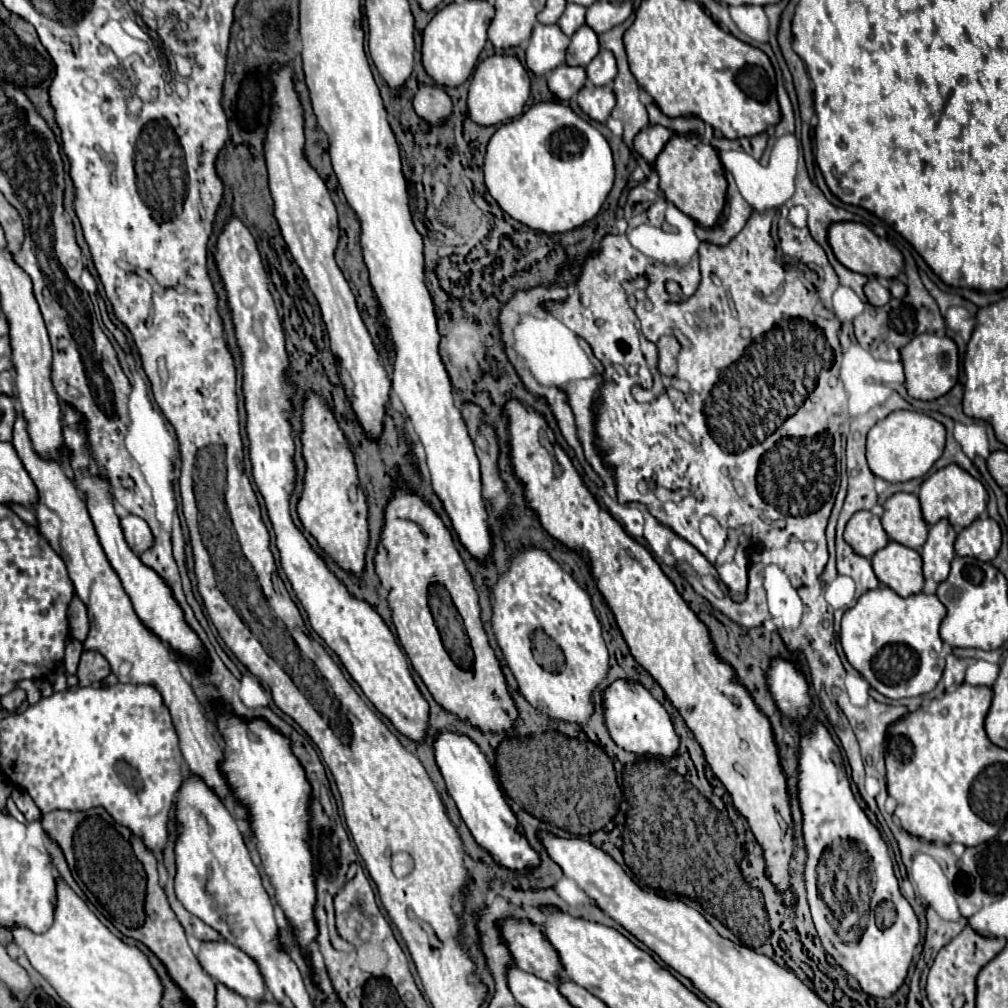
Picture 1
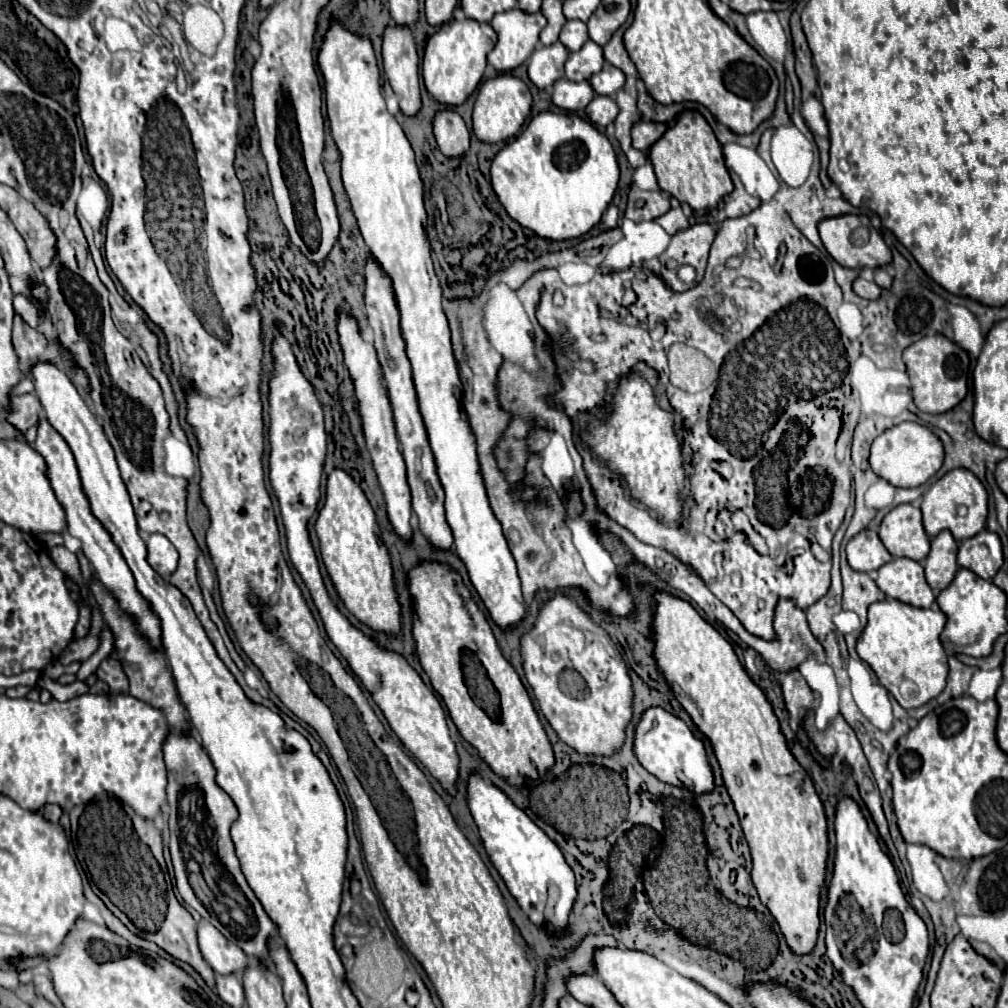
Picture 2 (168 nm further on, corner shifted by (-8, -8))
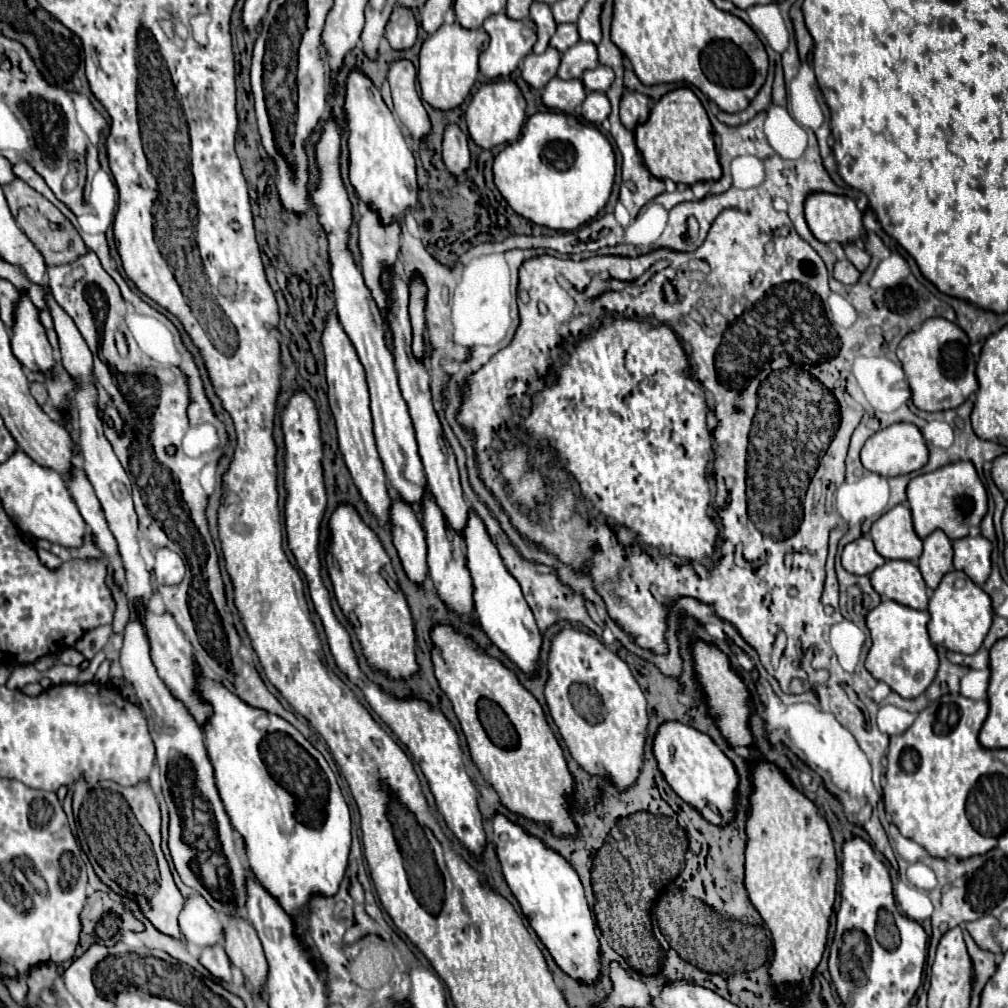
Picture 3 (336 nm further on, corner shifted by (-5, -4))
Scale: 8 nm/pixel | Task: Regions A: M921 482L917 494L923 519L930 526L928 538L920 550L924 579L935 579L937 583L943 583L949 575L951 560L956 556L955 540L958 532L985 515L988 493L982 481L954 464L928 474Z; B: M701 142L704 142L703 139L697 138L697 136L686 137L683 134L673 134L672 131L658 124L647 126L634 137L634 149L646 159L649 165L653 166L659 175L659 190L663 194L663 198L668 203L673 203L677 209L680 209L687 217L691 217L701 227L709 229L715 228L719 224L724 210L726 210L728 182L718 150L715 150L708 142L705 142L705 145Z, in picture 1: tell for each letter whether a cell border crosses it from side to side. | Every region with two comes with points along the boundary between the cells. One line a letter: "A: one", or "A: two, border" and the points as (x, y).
A: two, border (930, 526), (938, 520), (946, 519), (958, 531)
B: two, border (673, 134), (656, 156), (653, 165)

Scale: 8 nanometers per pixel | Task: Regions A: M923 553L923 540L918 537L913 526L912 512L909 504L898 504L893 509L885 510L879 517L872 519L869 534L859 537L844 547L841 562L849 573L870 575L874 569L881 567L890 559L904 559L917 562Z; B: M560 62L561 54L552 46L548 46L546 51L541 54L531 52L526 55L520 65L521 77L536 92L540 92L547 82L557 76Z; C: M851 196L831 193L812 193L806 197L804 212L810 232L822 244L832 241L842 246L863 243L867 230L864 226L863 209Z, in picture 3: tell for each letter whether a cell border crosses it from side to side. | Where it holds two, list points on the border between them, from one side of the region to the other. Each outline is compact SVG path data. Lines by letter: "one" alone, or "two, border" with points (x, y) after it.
A: two, border (869, 535), (873, 546), (887, 559)
B: one
C: one

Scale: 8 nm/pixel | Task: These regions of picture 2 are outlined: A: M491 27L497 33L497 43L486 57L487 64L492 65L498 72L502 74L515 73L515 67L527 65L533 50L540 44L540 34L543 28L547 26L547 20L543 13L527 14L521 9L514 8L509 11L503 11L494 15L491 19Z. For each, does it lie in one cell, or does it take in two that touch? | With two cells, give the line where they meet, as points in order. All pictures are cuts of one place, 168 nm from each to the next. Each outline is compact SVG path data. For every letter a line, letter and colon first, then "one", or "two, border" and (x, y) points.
A: one

